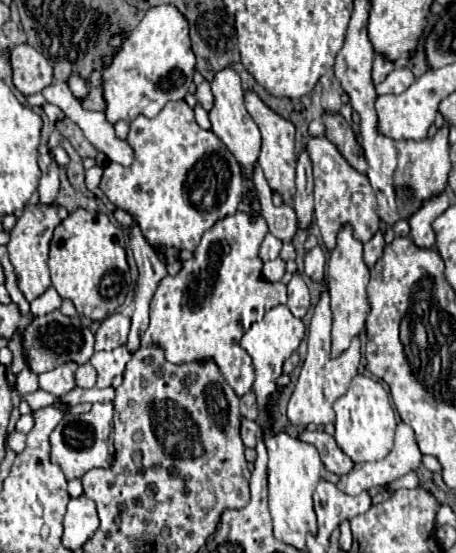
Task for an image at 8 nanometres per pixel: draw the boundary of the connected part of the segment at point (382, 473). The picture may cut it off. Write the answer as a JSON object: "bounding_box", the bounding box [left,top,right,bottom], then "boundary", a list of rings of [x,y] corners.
{"bounding_box":[338,423,422,495],"boundary":[[[398,423],[394,449],[386,459],[372,463],[356,463],[354,469],[340,477],[338,489],[348,495],[360,495],[370,487],[382,487],[416,471],[422,463],[422,453],[414,439],[414,431],[406,423]]]}

